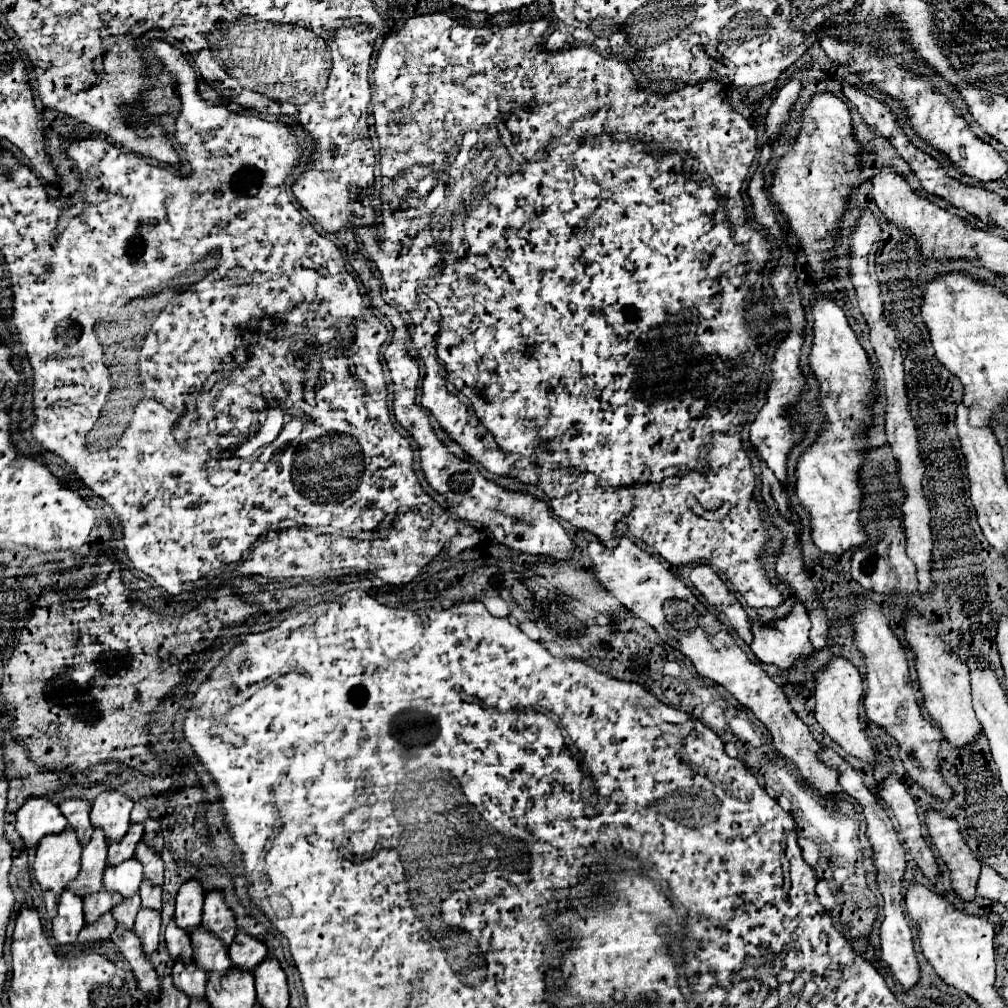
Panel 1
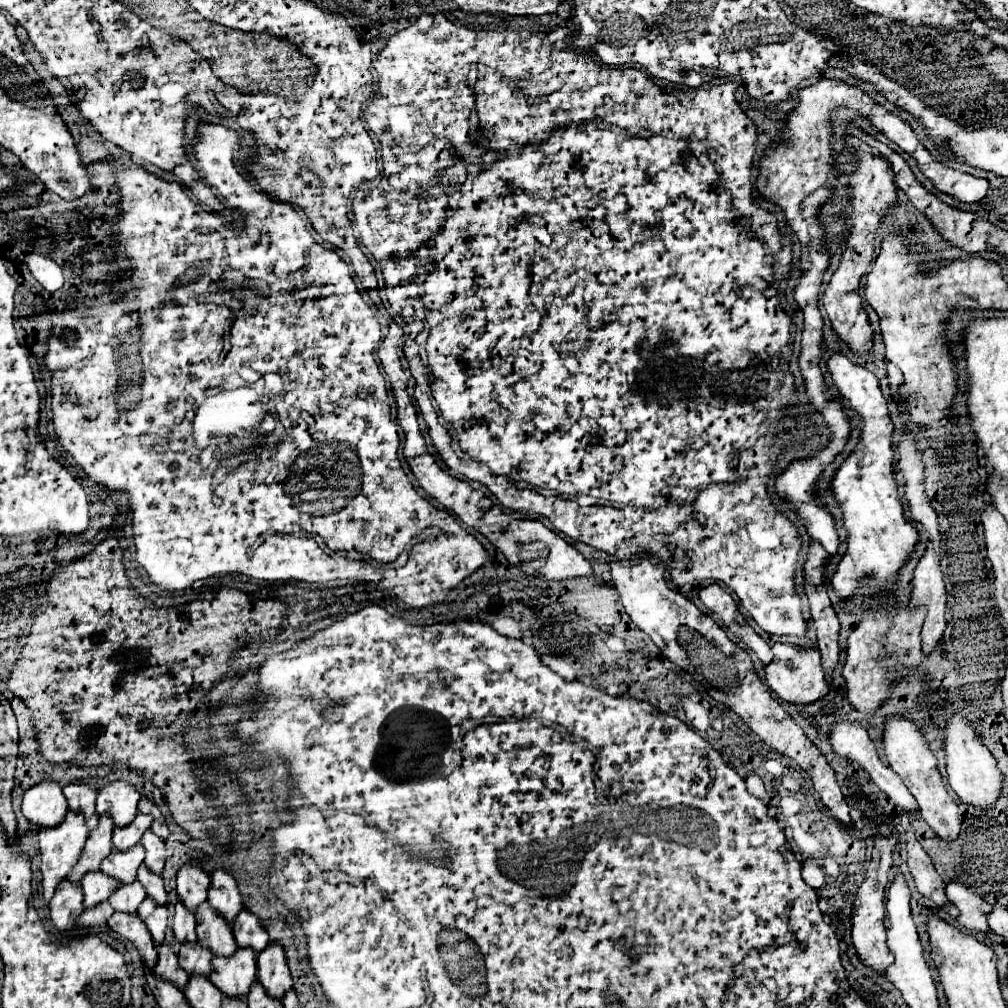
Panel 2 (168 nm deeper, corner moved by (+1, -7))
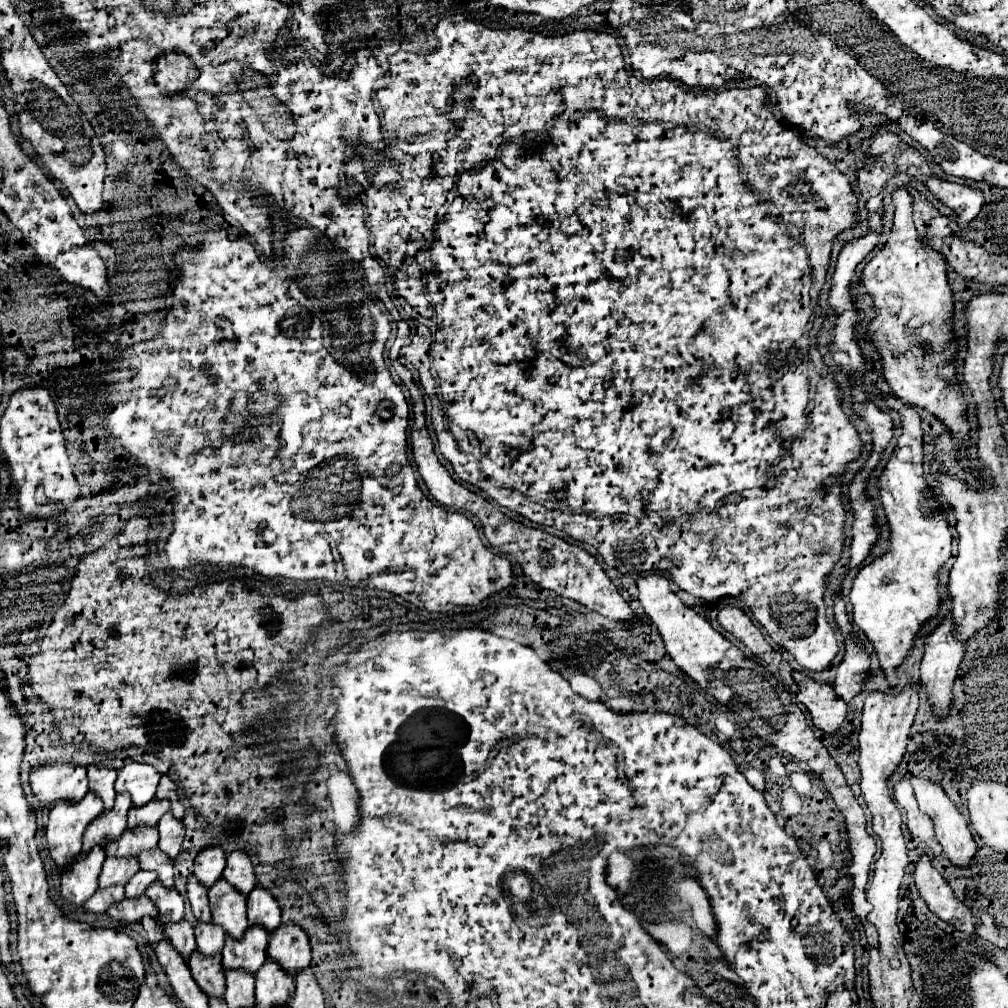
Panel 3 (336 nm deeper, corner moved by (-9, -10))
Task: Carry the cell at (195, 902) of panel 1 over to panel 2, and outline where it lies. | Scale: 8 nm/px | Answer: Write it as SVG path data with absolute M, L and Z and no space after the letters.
M182 865L182 869L176 875L178 883L178 895L184 901L188 909L196 909L200 903L206 901L208 887L210 887L210 875L200 865Z

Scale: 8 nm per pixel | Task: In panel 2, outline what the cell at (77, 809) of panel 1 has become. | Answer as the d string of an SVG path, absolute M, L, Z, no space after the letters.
M70 783L64 787L64 795L68 799L68 807L74 811L82 811L86 815L86 825L94 829L98 823L98 813L96 813L96 787L84 785L84 783Z

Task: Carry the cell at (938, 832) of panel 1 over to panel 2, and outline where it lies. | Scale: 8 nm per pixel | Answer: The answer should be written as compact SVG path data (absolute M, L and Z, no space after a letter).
M950 883L946 887L946 895L950 903L954 903L960 909L958 915L958 925L966 927L970 931L980 931L988 933L988 913L992 911L992 905L988 905L982 897L978 897L974 891L966 889L962 883Z

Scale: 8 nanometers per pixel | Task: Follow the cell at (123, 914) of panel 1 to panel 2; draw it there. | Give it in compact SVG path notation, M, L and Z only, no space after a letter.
M136 879L136 881L132 881L132 885L120 885L116 889L116 893L112 893L112 897L108 897L108 901L114 907L114 911L136 911L144 897L146 897L146 889Z

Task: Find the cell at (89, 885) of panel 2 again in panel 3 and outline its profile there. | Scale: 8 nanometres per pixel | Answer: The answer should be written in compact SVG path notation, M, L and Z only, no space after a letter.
M106 858L104 864L102 864L98 884L100 884L100 888L108 888L108 886L114 886L114 884L126 884L138 870L140 870L140 866L134 864L134 860Z

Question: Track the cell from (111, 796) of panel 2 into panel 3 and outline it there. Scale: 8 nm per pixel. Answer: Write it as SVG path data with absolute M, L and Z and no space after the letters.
M132 762L132 764L126 764L118 772L116 792L118 794L128 792L132 796L132 804L136 808L142 808L154 798L160 778L162 778L162 774L156 768L152 768L148 764Z

